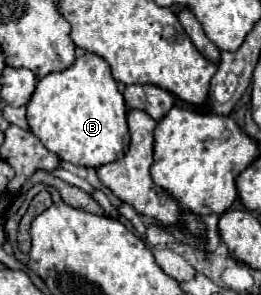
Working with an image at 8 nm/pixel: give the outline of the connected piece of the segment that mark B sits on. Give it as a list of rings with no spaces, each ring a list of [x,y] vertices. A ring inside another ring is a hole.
[[[84,53],[66,71],[48,73],[38,81],[28,103],[28,125],[44,147],[60,159],[98,169],[104,163],[120,159],[128,151],[128,117],[122,93],[110,73],[110,65],[94,55]]]

